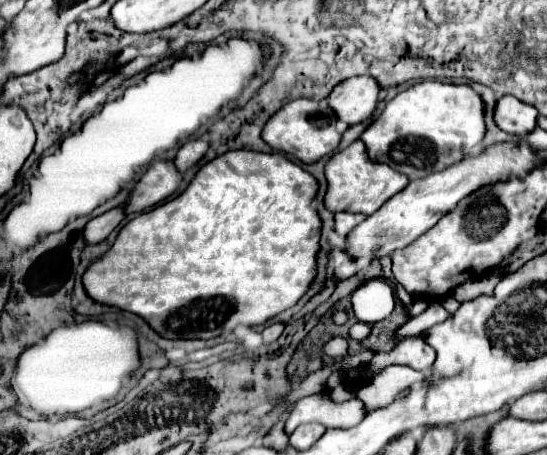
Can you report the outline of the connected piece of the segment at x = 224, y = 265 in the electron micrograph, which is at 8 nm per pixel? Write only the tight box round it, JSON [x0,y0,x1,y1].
[83,150,321,338]

